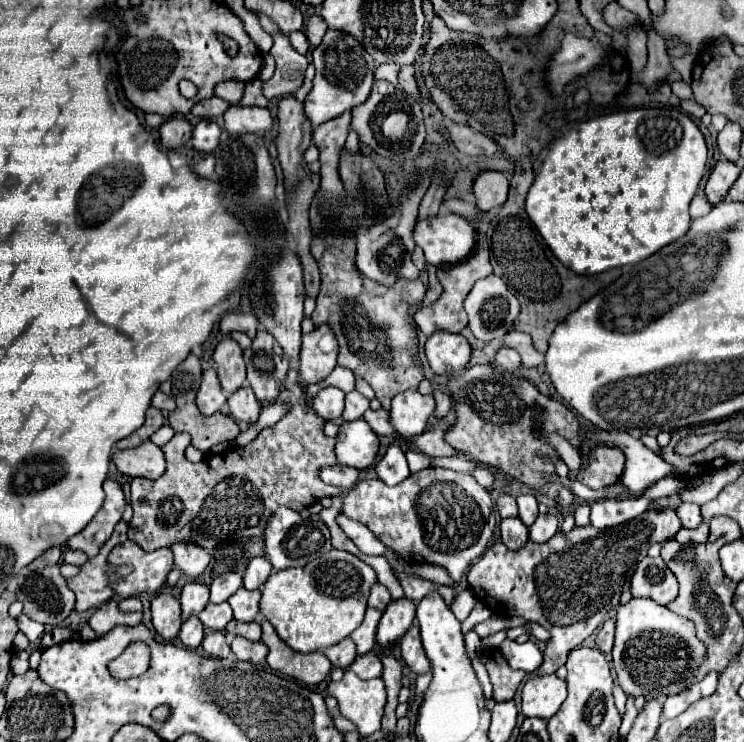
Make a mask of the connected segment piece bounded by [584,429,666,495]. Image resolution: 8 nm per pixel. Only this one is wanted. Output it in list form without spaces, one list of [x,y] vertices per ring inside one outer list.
[[[592,429],[586,431],[584,439],[590,441],[592,445],[600,443],[622,449],[622,453],[626,455],[626,475],[622,477],[622,483],[634,495],[640,495],[648,485],[664,477],[666,461],[662,461],[662,458],[646,447],[640,439],[634,439],[628,433],[610,433],[602,429]]]

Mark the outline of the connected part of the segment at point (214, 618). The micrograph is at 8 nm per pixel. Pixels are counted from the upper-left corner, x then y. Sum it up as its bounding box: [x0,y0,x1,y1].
[198,603,232,631]

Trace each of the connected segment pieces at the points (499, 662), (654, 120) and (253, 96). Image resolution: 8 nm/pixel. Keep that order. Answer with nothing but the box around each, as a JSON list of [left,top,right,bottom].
[[478,649,524,703],[526,107,706,275],[240,78,268,107]]

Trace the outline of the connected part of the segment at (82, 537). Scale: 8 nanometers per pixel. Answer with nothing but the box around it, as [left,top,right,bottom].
[66,479,126,557]

